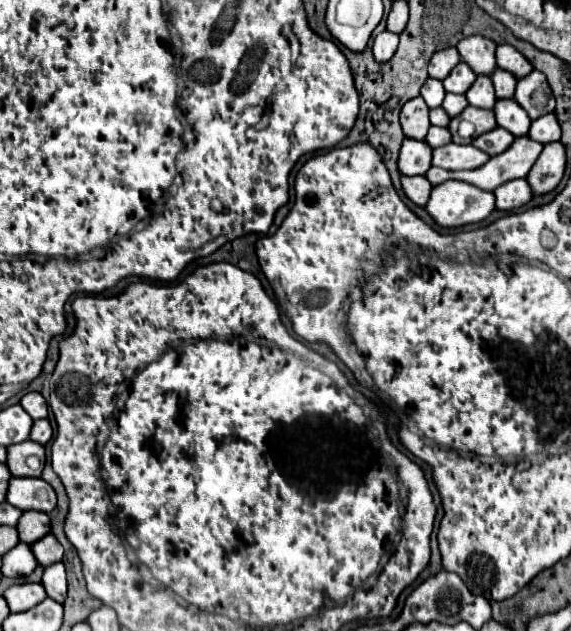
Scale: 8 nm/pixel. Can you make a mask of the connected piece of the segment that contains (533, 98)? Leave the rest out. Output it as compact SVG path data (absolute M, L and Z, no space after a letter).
M533 70L529 76L519 80L515 100L527 110L531 120L555 110L555 96L545 74L539 70Z

